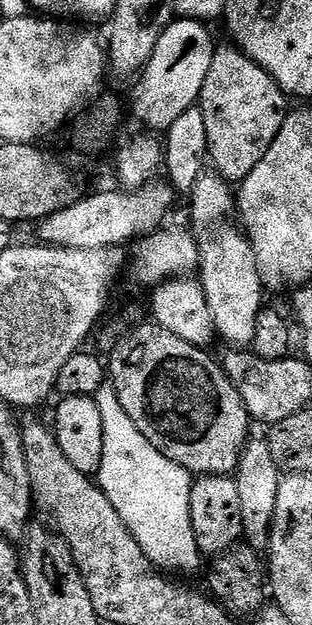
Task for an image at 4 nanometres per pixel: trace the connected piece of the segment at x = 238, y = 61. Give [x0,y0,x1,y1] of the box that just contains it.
[199,46,291,181]

